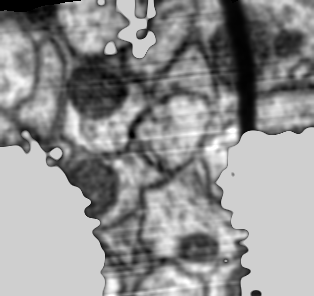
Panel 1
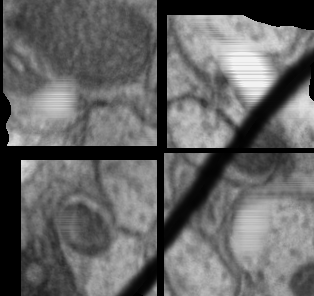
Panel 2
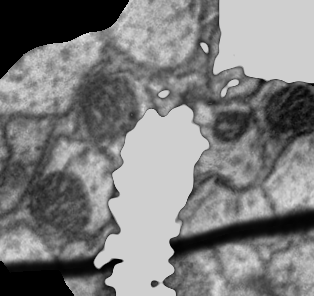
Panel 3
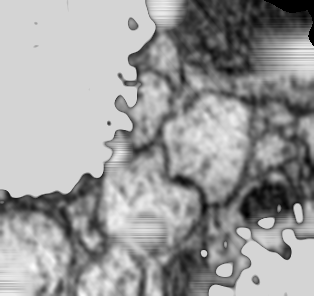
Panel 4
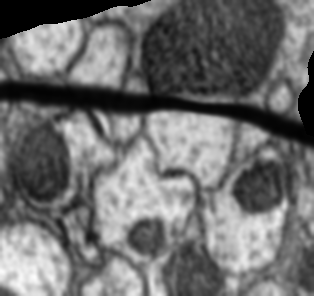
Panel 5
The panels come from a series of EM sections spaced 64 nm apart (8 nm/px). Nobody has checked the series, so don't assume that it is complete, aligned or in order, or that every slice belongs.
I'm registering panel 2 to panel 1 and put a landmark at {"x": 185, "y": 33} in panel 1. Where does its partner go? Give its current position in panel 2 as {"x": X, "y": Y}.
{"x": 177, "y": 34}

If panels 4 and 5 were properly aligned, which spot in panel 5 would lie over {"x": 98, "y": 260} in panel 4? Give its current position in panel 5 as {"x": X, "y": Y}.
{"x": 98, "y": 272}

